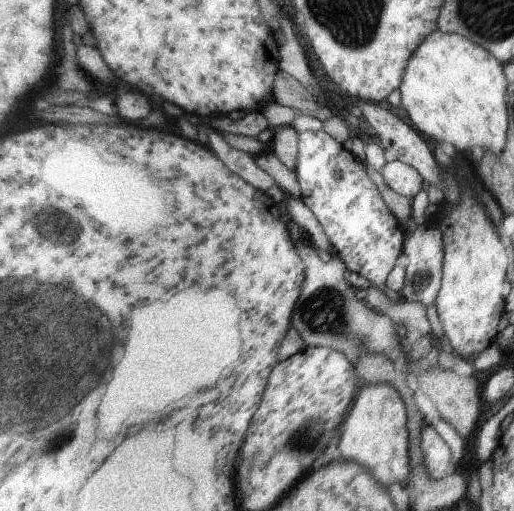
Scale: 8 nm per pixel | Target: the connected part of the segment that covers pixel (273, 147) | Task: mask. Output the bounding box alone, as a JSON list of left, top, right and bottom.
[262,124,298,170]

